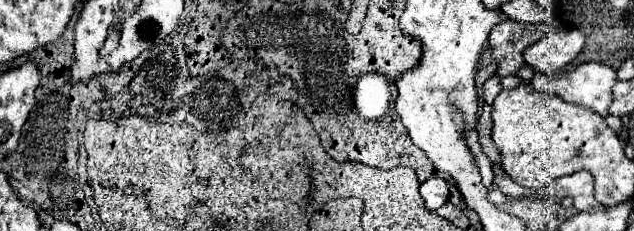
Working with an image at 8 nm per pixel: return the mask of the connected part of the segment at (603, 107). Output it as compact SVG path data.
M585 63L585 65L579 65L577 69L573 69L571 73L557 73L557 75L535 73L531 79L531 87L547 91L547 93L555 93L555 95L563 97L567 103L575 103L575 105L593 109L601 117L609 115L609 105L613 103L615 83L617 83L617 73L609 65L603 65L603 63Z

